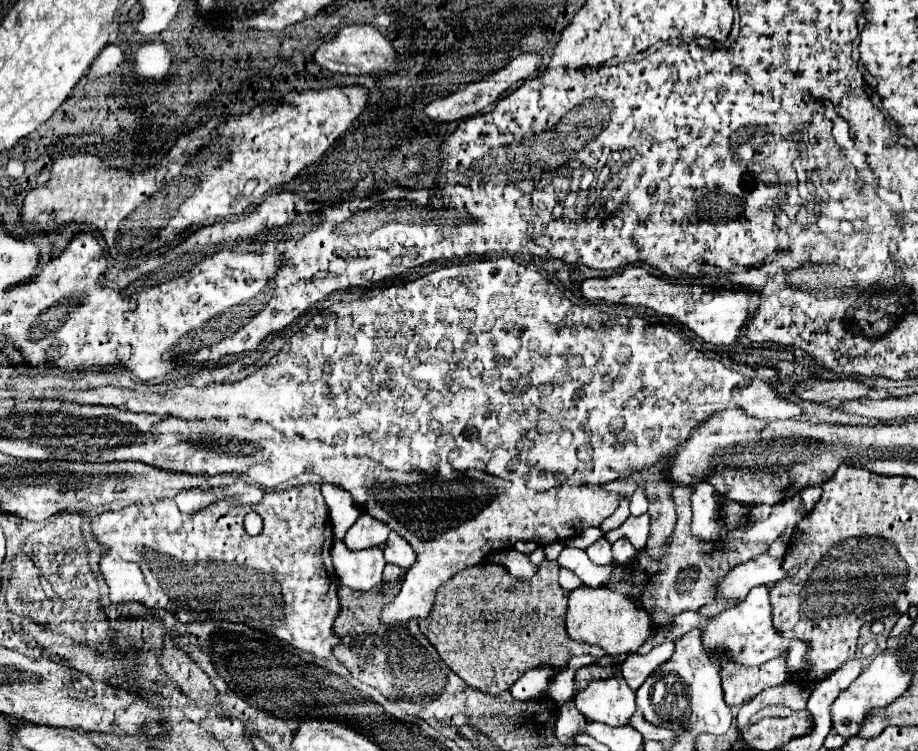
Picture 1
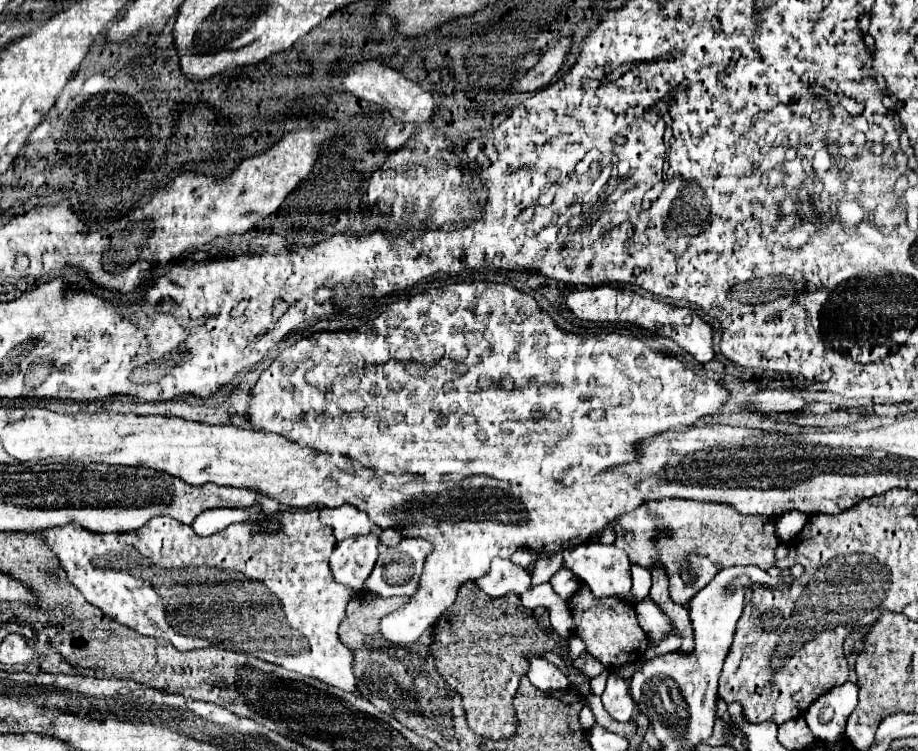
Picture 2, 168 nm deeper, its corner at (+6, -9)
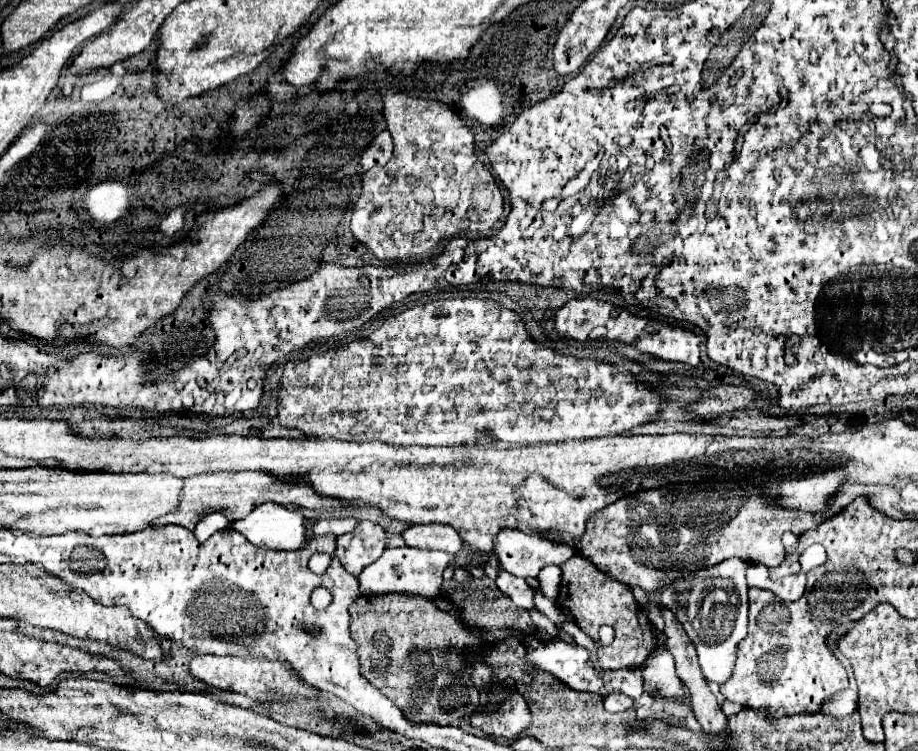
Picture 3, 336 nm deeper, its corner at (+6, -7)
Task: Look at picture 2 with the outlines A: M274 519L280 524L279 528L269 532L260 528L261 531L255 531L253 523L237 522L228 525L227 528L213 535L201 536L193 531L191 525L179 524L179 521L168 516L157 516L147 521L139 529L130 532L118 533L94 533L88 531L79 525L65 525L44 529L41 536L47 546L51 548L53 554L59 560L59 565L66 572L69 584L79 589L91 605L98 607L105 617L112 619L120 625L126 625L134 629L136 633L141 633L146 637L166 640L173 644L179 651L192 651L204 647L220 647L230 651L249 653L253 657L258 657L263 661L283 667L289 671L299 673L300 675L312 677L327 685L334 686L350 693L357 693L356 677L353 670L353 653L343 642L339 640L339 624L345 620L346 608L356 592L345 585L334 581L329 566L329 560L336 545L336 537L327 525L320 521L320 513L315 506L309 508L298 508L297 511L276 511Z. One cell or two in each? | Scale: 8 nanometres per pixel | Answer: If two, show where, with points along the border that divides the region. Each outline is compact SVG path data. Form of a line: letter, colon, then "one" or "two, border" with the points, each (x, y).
A: one

